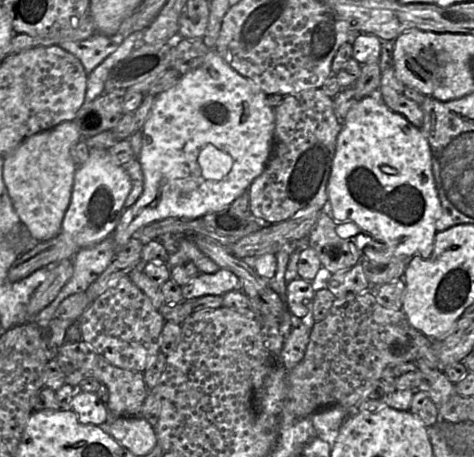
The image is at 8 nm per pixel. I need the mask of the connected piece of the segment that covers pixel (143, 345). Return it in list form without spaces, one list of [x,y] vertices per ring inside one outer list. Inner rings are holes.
[[[125,275],[111,283],[78,319],[82,339],[112,365],[144,372],[160,352],[165,319],[150,298]]]

